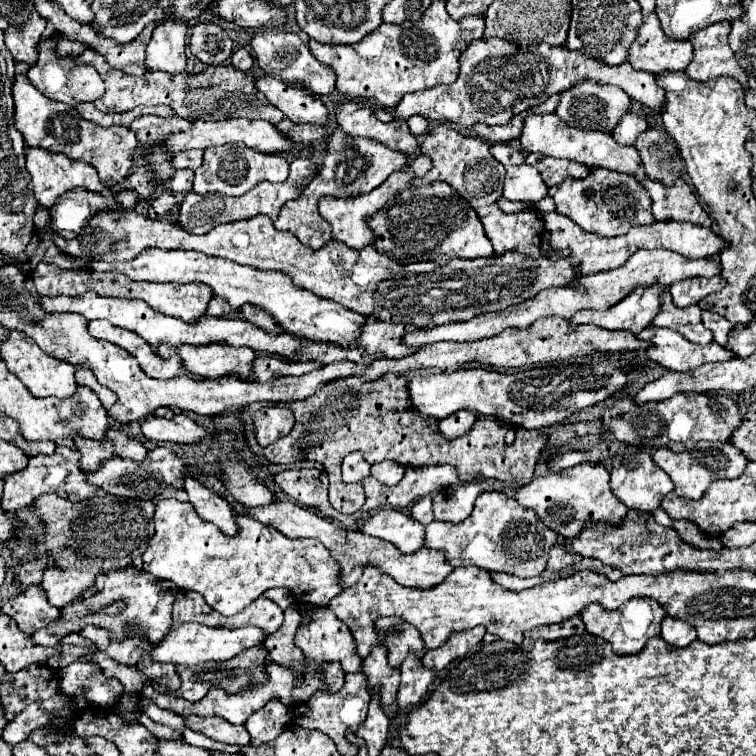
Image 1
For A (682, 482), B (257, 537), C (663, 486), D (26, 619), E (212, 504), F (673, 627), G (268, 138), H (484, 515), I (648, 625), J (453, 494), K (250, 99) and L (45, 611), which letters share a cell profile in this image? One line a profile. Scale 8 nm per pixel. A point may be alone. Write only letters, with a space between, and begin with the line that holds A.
A
B
C
D L
E
F
G
H
I
J
K

